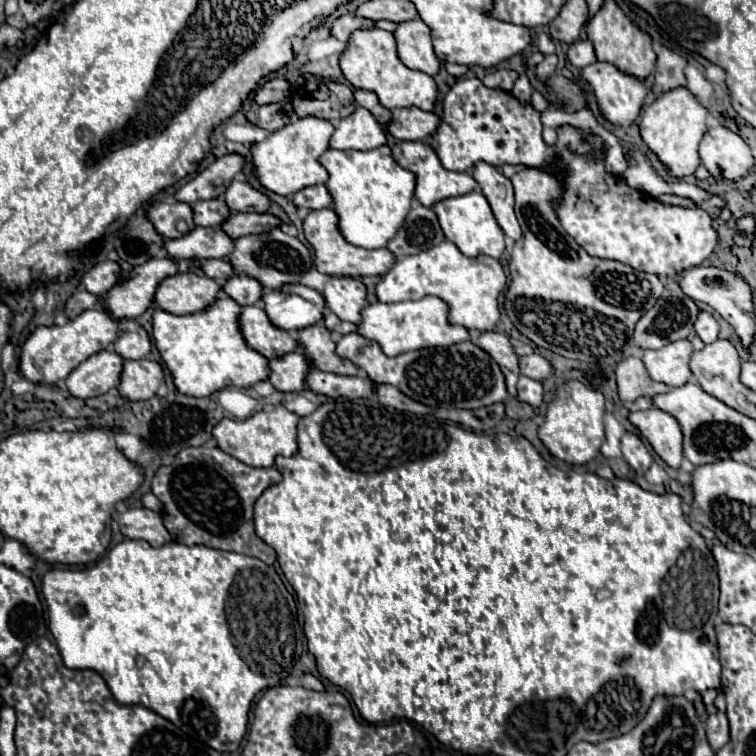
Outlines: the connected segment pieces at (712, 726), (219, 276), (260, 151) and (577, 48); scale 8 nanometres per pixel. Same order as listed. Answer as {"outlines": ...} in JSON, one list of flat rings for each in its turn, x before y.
{"outlines":[[[717,712,707,718,707,738,715,752,729,742,729,720,725,712]],[[223,258,205,260,205,262,201,264,201,270,203,270,207,276,215,278,221,286,235,274,235,270,233,270,233,266,229,264,229,260,223,260]],[[305,116,305,118,295,118,281,130,273,132,267,140,253,144,253,164,257,168,259,182,281,196,293,196,295,192,315,186,315,184,325,184,329,174,321,166,319,156,329,148,329,138,333,134,333,124,323,118,315,116]],[[587,40,587,42,575,42,573,46,571,46,571,52,573,52,573,58,577,58,581,64,591,64,591,62,595,62,595,54,593,54,593,46,591,46,591,42]]]}

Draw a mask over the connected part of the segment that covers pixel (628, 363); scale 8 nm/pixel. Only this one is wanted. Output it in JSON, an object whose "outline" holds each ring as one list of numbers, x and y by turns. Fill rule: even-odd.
{"outline":[[629,356,629,358,621,360,615,368,615,374,617,374,621,402,633,402,639,396,655,396,669,388,669,386,663,386,663,384,651,380,645,364,637,356]]}

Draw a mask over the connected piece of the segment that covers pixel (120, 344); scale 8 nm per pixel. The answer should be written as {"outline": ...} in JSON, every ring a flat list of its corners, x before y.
{"outline":[[137,320,123,322,123,332,115,342,115,352,125,360,141,360,151,352,151,338]]}

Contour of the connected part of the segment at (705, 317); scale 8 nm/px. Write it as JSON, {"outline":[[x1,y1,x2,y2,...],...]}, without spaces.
{"outline":[[701,310,701,312,697,314,695,330,697,330,697,336,699,336,705,344,711,344,711,342,715,342,715,340,717,340,717,334,719,334,719,324,717,324,717,320,715,320,709,312]]}

